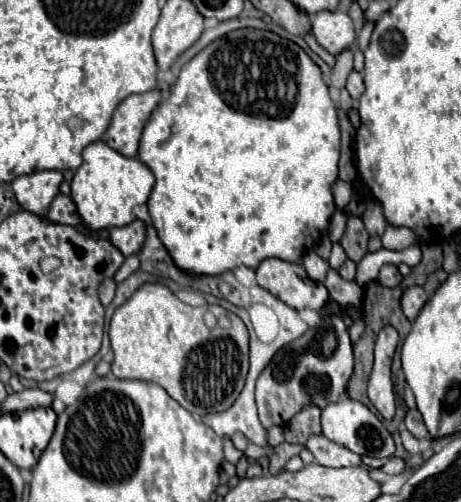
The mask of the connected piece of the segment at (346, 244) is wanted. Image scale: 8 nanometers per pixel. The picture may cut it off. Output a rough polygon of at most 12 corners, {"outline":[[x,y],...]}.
{"outline":[[347,216],[341,246],[353,262],[367,254],[369,234],[359,216]]}

